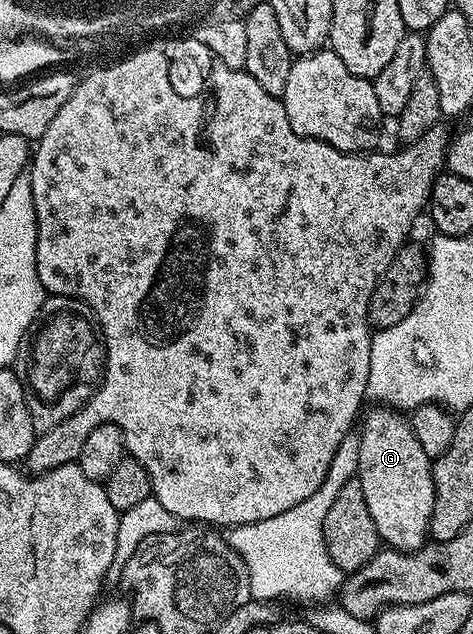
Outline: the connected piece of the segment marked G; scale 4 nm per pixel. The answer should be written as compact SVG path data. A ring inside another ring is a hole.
M379 408L364 424L362 440L358 445L358 470L356 479L364 490L364 502L368 502L368 514L376 522L378 539L387 549L396 552L415 552L427 543L430 520L434 517L434 470L432 458L424 454L416 434L412 434L409 419L401 411Z

